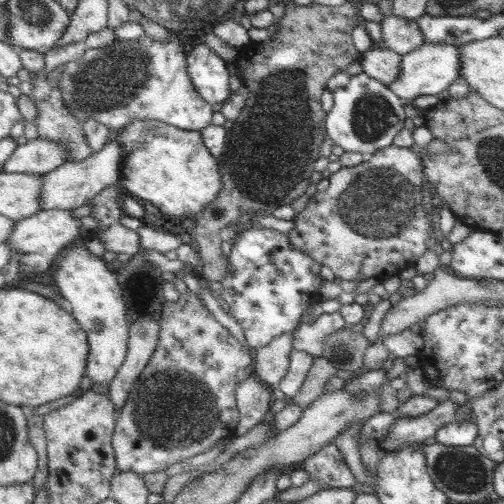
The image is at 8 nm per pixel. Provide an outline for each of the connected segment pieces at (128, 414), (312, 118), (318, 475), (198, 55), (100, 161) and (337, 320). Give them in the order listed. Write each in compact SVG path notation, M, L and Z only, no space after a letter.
M186 289L183 293L180 292L180 297L176 302L164 301L162 311L160 311L158 317L160 318L160 333L158 333L156 349L154 349L154 353L152 353L144 370L140 372L140 376L136 379L132 390L128 392L126 404L124 404L117 413L115 431L112 435L112 446L114 447L117 471L120 473L132 472L138 476L143 476L147 473L165 471L166 468L170 467L172 464L178 464L182 460L198 456L200 453L210 449L214 443L218 443L218 441L222 439L233 436L239 421L239 410L236 402L236 385L255 372L253 351L248 345L242 345L228 329L218 323L218 321L214 319L214 315L206 309L204 302L200 300L200 297L195 293Z
M292 1L285 6L284 17L277 19L276 31L270 40L266 43L250 41L246 47L239 49L239 56L234 63L249 97L236 121L228 125L227 143L223 151L224 164L219 169L222 189L218 191L216 200L200 211L190 230L191 242L202 260L198 274L205 283L222 282L231 274L229 258L221 249L220 229L242 218L243 214L265 212L268 215L278 206L292 204L295 198L306 192L311 183L314 162L319 158L320 145L327 138L327 114L321 107L320 96L329 78L337 72L347 71L351 63L360 59L360 54L354 49L351 33L363 21L352 4L330 7L312 3L309 6L298 6Z
M336 445L320 449L300 466L308 473L310 480L318 482L324 489L349 488L357 484L355 475Z
M206 44L185 54L188 76L200 96L212 106L220 106L231 95L227 64Z
M112 138L92 156L80 162L66 162L60 167L42 175L40 187L40 210L73 210L86 204L106 189L108 185L118 184L120 169L124 162L124 148Z
M339 312L332 314L323 313L317 317L311 317L294 331L292 348L310 354L312 358L322 356L326 335L347 327L347 323Z

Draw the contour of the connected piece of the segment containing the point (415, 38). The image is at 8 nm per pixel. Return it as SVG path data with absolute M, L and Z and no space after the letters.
M389 15L379 23L381 38L379 42L374 41L374 47L387 49L401 56L419 48L424 40L417 23L411 19L399 18Z

